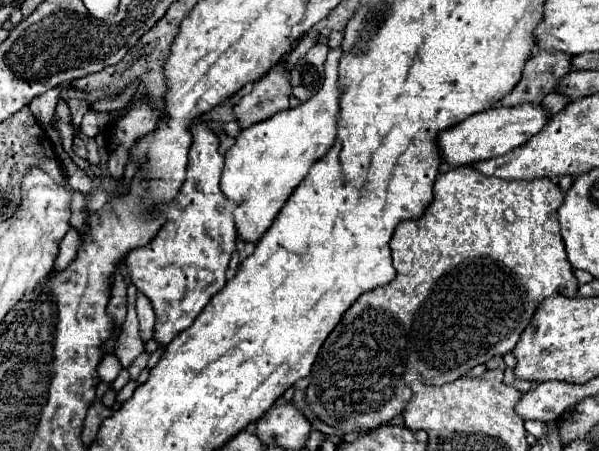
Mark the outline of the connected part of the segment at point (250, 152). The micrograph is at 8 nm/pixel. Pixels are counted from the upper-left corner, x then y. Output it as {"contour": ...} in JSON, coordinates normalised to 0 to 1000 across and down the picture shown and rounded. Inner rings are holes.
{"contour":[[[554,109],[541,140],[544,175],[534,206],[494,242],[467,246],[457,259],[401,290],[394,317],[374,344],[377,357],[367,419],[381,441],[394,450],[391,481],[404,534],[427,539],[444,517],[444,508],[451,508],[471,455],[511,392],[518,366],[554,326],[561,308],[561,259],[568,246],[571,206],[561,193],[564,135],[568,109]]]}

